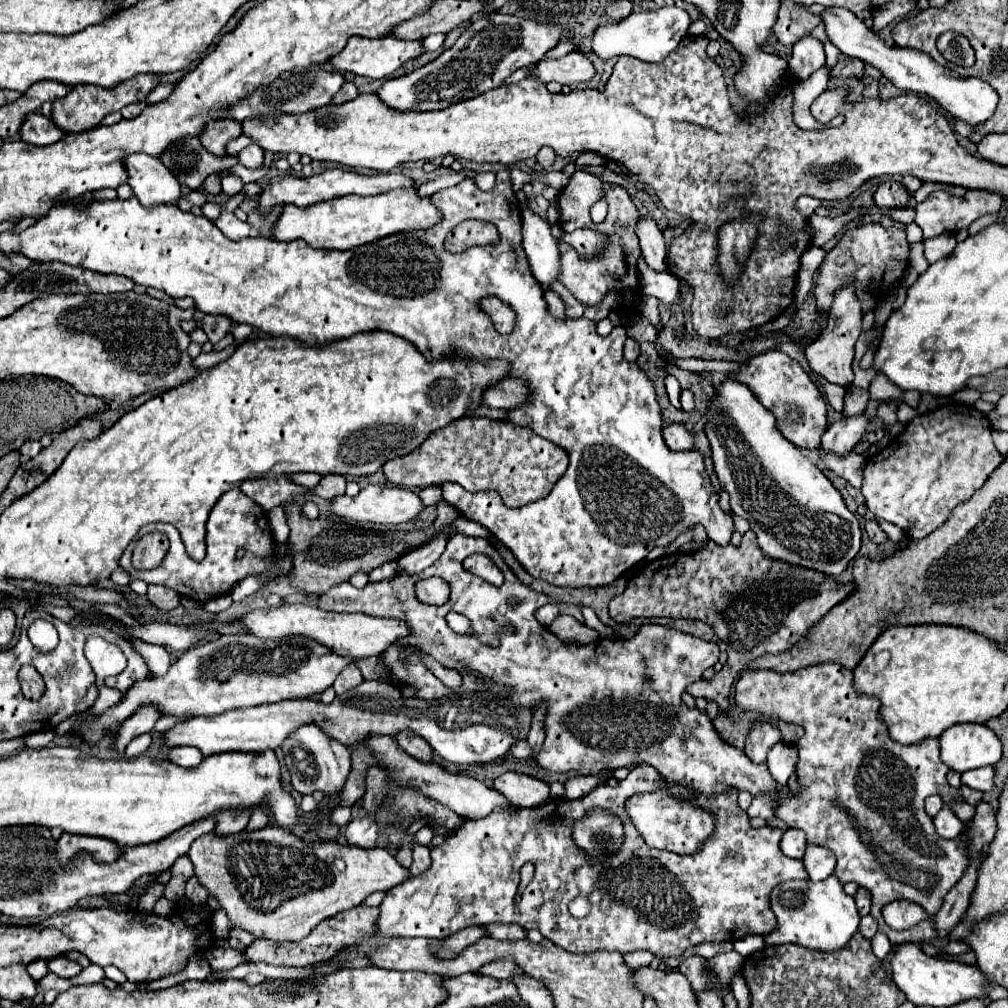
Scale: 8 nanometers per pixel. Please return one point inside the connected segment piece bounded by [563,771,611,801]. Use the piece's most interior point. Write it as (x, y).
(576, 787)

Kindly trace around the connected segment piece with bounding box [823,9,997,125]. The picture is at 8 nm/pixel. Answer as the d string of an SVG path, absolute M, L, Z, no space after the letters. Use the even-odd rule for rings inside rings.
M829 9L829 11L823 13L823 21L825 21L825 27L827 27L829 41L841 53L845 53L849 57L855 57L855 59L861 59L863 63L873 65L895 87L935 99L949 115L953 115L955 119L961 119L961 121L965 121L969 125L983 123L995 113L997 93L989 83L985 83L985 81L981 81L977 77L959 77L953 71L949 71L947 67L933 61L927 53L923 53L919 49L887 47L885 41L877 33L873 33L861 19L857 19L857 15L851 13L851 11Z

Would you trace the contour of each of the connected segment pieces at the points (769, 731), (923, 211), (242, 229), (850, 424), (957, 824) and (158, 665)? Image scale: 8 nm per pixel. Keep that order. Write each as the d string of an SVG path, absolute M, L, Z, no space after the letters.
M753 723L747 743L745 743L745 755L753 761L753 763L765 763L767 759L767 751L771 749L771 745L775 745L781 739L781 731L777 729L777 725L773 723Z
M969 189L963 197L953 197L947 191L935 191L929 195L923 203L917 203L915 211L915 223L923 229L923 241L937 237L941 233L955 233L961 229L967 229L975 219L999 211L1003 205L1003 197L993 193L993 191L981 191L981 189Z
M221 211L221 215L217 219L213 219L213 225L227 237L233 241L245 239L249 237L249 225L245 221L239 221L231 211Z
M865 413L851 415L851 417L841 417L835 421L821 437L821 447L823 451L831 451L835 455L847 455L851 449L859 443L863 433L867 431L871 419Z
M943 805L943 809L933 817L933 823L937 833L945 839L953 839L965 829L965 823L959 821L957 815L953 815L953 809L949 805Z
M131 641L131 645L141 653L141 657L145 659L145 663L149 665L151 673L161 677L169 671L171 667L171 657L167 653L165 647L159 647L159 645L149 645L149 643L143 643L143 641Z

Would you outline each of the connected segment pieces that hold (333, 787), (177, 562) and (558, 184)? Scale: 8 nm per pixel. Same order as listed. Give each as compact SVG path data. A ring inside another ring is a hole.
M303 725L299 727L285 743L283 743L283 755L285 755L285 765L289 769L289 775L291 775L291 785L297 793L301 795L311 795L315 791L321 791L329 801L327 805L319 811L317 815L317 827L313 829L315 835L321 839L321 841L331 841L335 843L341 835L341 829L339 825L335 825L331 821L331 813L333 809L337 807L337 799L339 799L339 793L347 781L347 775L351 771L351 751L347 747L343 747L341 743L329 739L317 725Z
M237 487L227 491L225 495L221 495L221 499L215 503L215 507L209 513L207 555L203 561L195 563L191 557L187 557L187 553L181 553L181 537L179 537L179 531L171 523L149 523L145 527L141 527L141 531L137 533L137 539L151 531L163 531L171 541L169 553L163 559L163 563L153 571L135 571L131 565L133 549L125 549L119 559L119 567L123 567L129 573L131 581L143 579L145 583L163 585L163 587L169 587L169 589L177 591L179 595L185 595L197 603L205 603L219 595L227 595L245 575L259 575L261 571L269 571L269 563L273 563L271 551L273 551L275 539L273 539L273 531L271 531L267 513L261 507L257 507L257 503L249 501L249 497L243 495L243 491ZM239 547L247 549L243 559L235 559L235 553Z
M562 171L543 172L542 175L545 185L554 187L559 191L564 189L570 181Z

